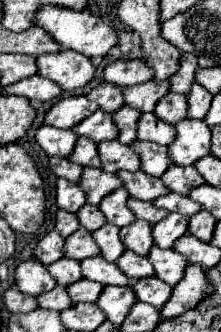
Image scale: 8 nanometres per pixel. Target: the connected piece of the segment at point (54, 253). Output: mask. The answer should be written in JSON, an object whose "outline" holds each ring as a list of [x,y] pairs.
{"outline":[[[56,230],[48,232],[36,246],[34,250],[34,258],[40,260],[44,266],[50,266],[52,262],[56,262],[58,258],[64,256],[64,238],[58,236]]]}

